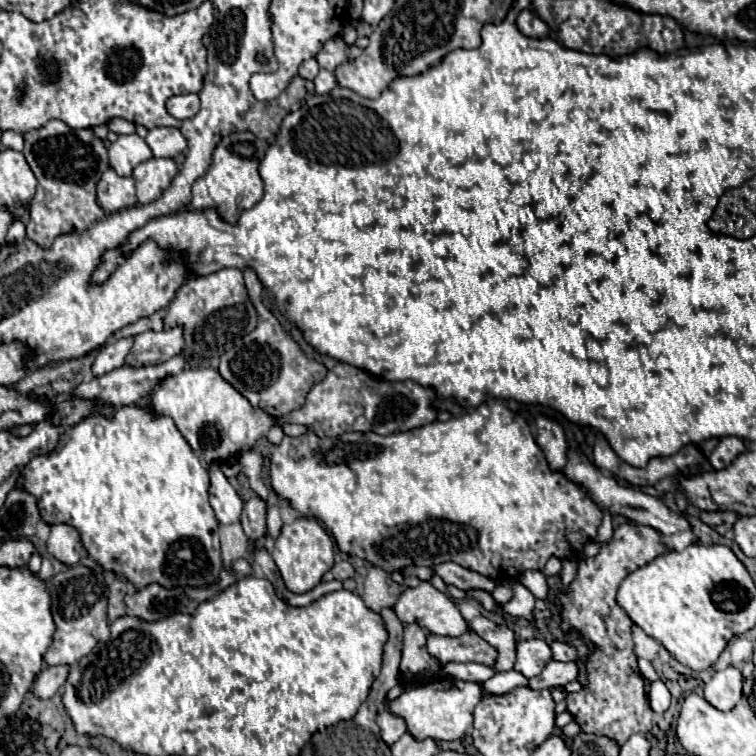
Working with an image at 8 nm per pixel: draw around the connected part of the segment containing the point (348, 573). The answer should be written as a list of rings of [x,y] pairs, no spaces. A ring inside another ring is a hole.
[[[338,562],[330,572],[324,574],[324,580],[346,580],[354,578],[354,568],[350,562]]]

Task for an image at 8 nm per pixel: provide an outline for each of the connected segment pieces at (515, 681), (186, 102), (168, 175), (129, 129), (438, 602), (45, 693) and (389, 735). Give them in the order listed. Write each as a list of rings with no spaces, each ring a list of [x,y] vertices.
[[[508,670],[508,672],[494,674],[486,682],[482,682],[480,686],[482,686],[482,694],[484,696],[502,696],[502,694],[508,694],[510,690],[514,690],[518,686],[526,686],[526,684],[528,684],[526,676],[518,674],[516,670]]]
[[[182,94],[182,96],[170,98],[170,102],[166,102],[166,108],[174,118],[186,120],[200,110],[200,100],[198,100],[198,94]]]
[[[150,158],[138,164],[132,172],[140,204],[150,204],[162,196],[176,176],[178,166],[172,158]]]
[[[112,118],[108,122],[108,128],[112,132],[116,132],[116,134],[132,134],[134,132],[134,124],[128,122],[128,120],[124,120],[124,118]]]
[[[430,582],[406,588],[394,604],[394,612],[402,624],[414,622],[438,636],[458,636],[468,630],[456,604]]]
[[[48,666],[48,668],[44,668],[44,670],[36,676],[30,692],[32,692],[36,698],[42,698],[42,700],[52,698],[52,696],[62,688],[62,684],[66,682],[68,670],[70,670],[68,666]]]
[[[378,712],[376,724],[380,726],[380,736],[388,746],[392,746],[406,732],[406,724],[402,722],[402,718],[394,718],[390,712]]]

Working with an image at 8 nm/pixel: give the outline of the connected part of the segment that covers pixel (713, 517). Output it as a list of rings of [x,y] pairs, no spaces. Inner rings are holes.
[[[702,512],[700,514],[702,522],[708,524],[710,528],[714,528],[718,534],[726,534],[728,530],[732,530],[734,522],[738,520],[736,512]]]

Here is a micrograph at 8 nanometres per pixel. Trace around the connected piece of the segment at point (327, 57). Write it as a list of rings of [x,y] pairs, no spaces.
[[[340,36],[336,38],[330,38],[322,50],[316,54],[316,60],[320,64],[320,68],[326,68],[326,70],[334,70],[338,64],[342,64],[346,60],[346,44]]]

